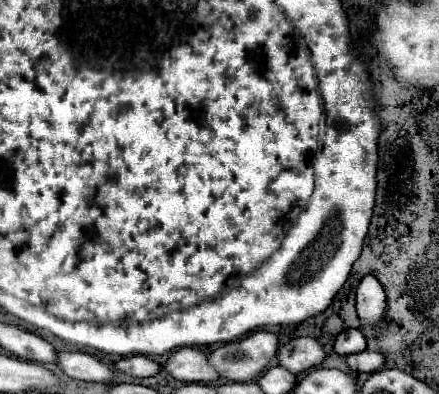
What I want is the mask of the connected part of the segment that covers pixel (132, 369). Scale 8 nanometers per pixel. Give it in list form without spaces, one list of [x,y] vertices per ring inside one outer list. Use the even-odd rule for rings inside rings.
[[[147,356],[121,358],[121,360],[117,362],[117,368],[119,368],[121,372],[127,372],[127,374],[135,376],[135,378],[149,378],[149,376],[155,376],[155,374],[161,372],[161,366],[159,366],[155,360],[147,358]]]

